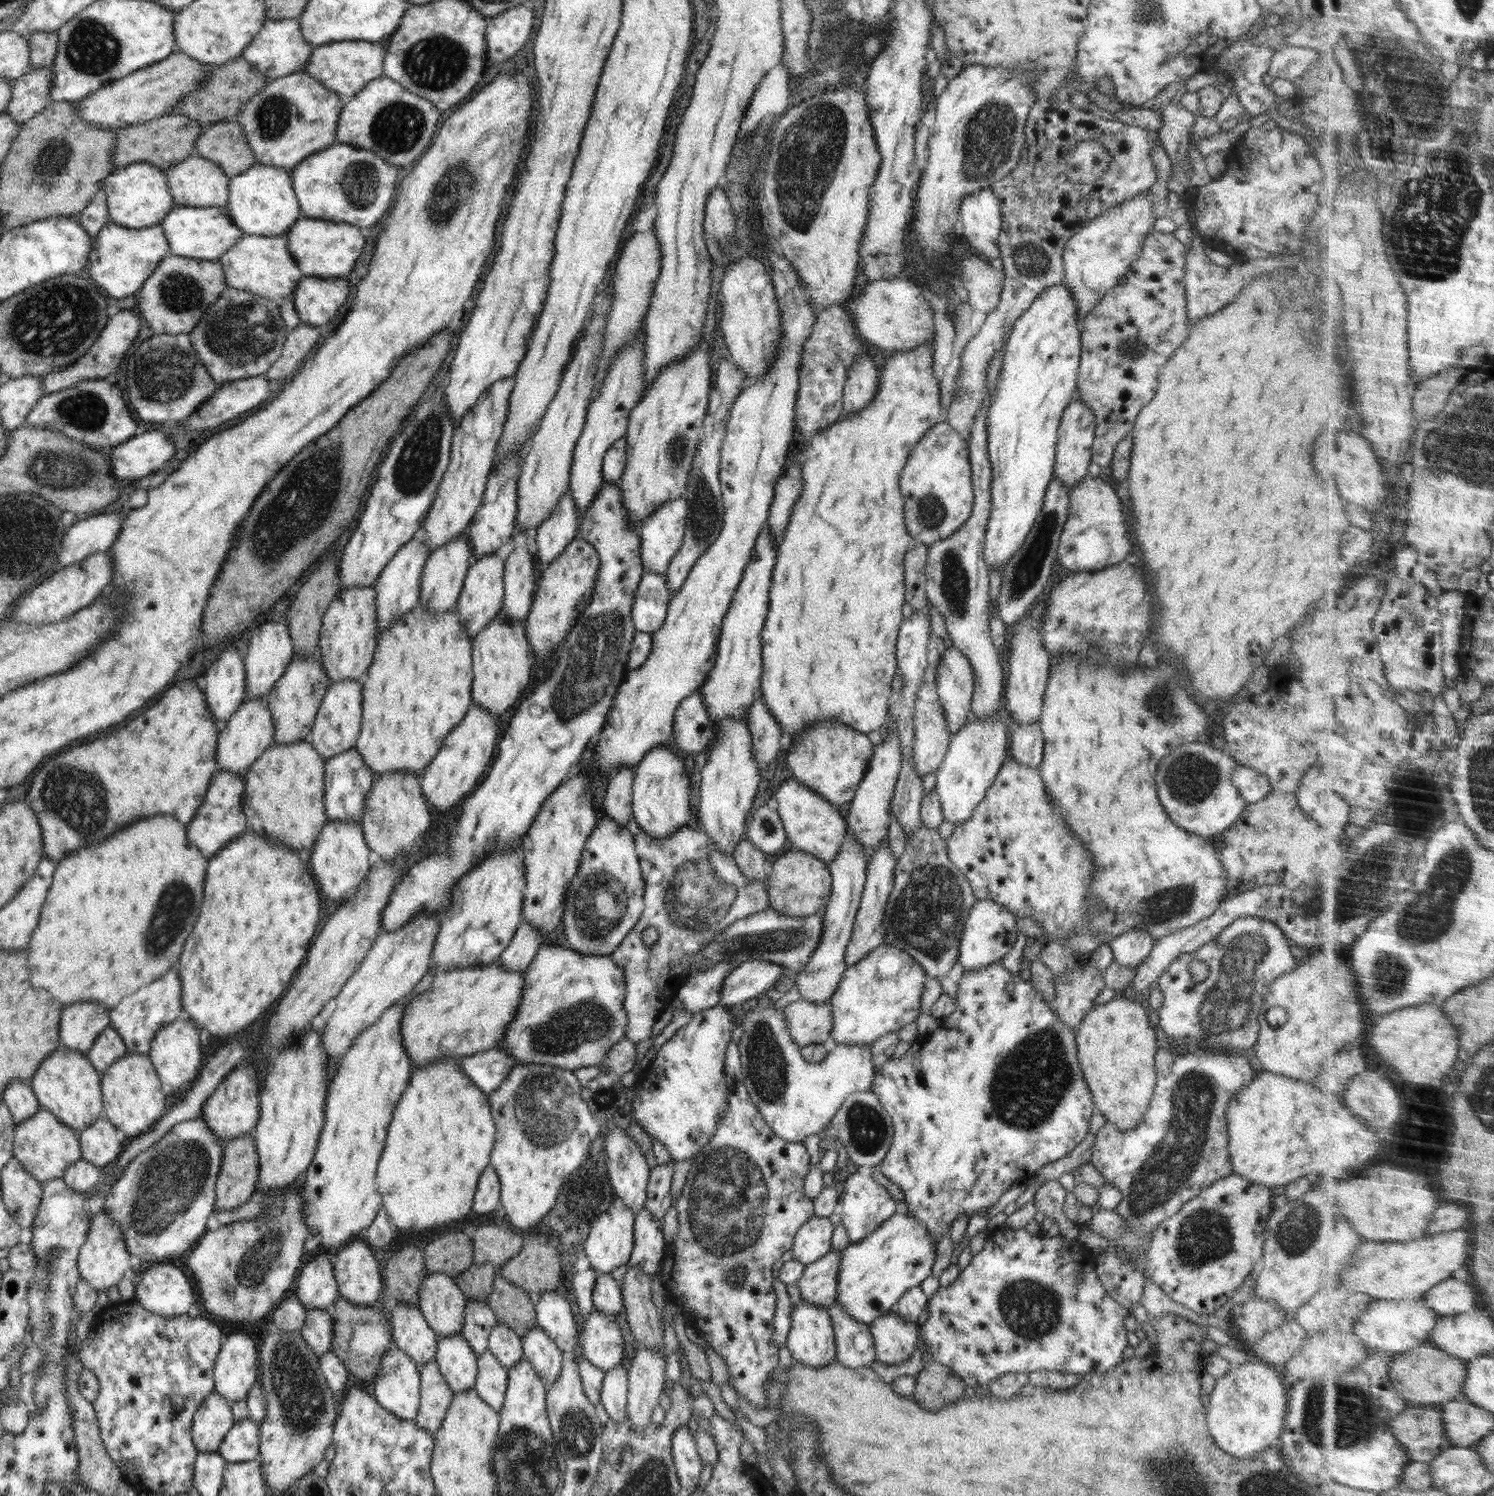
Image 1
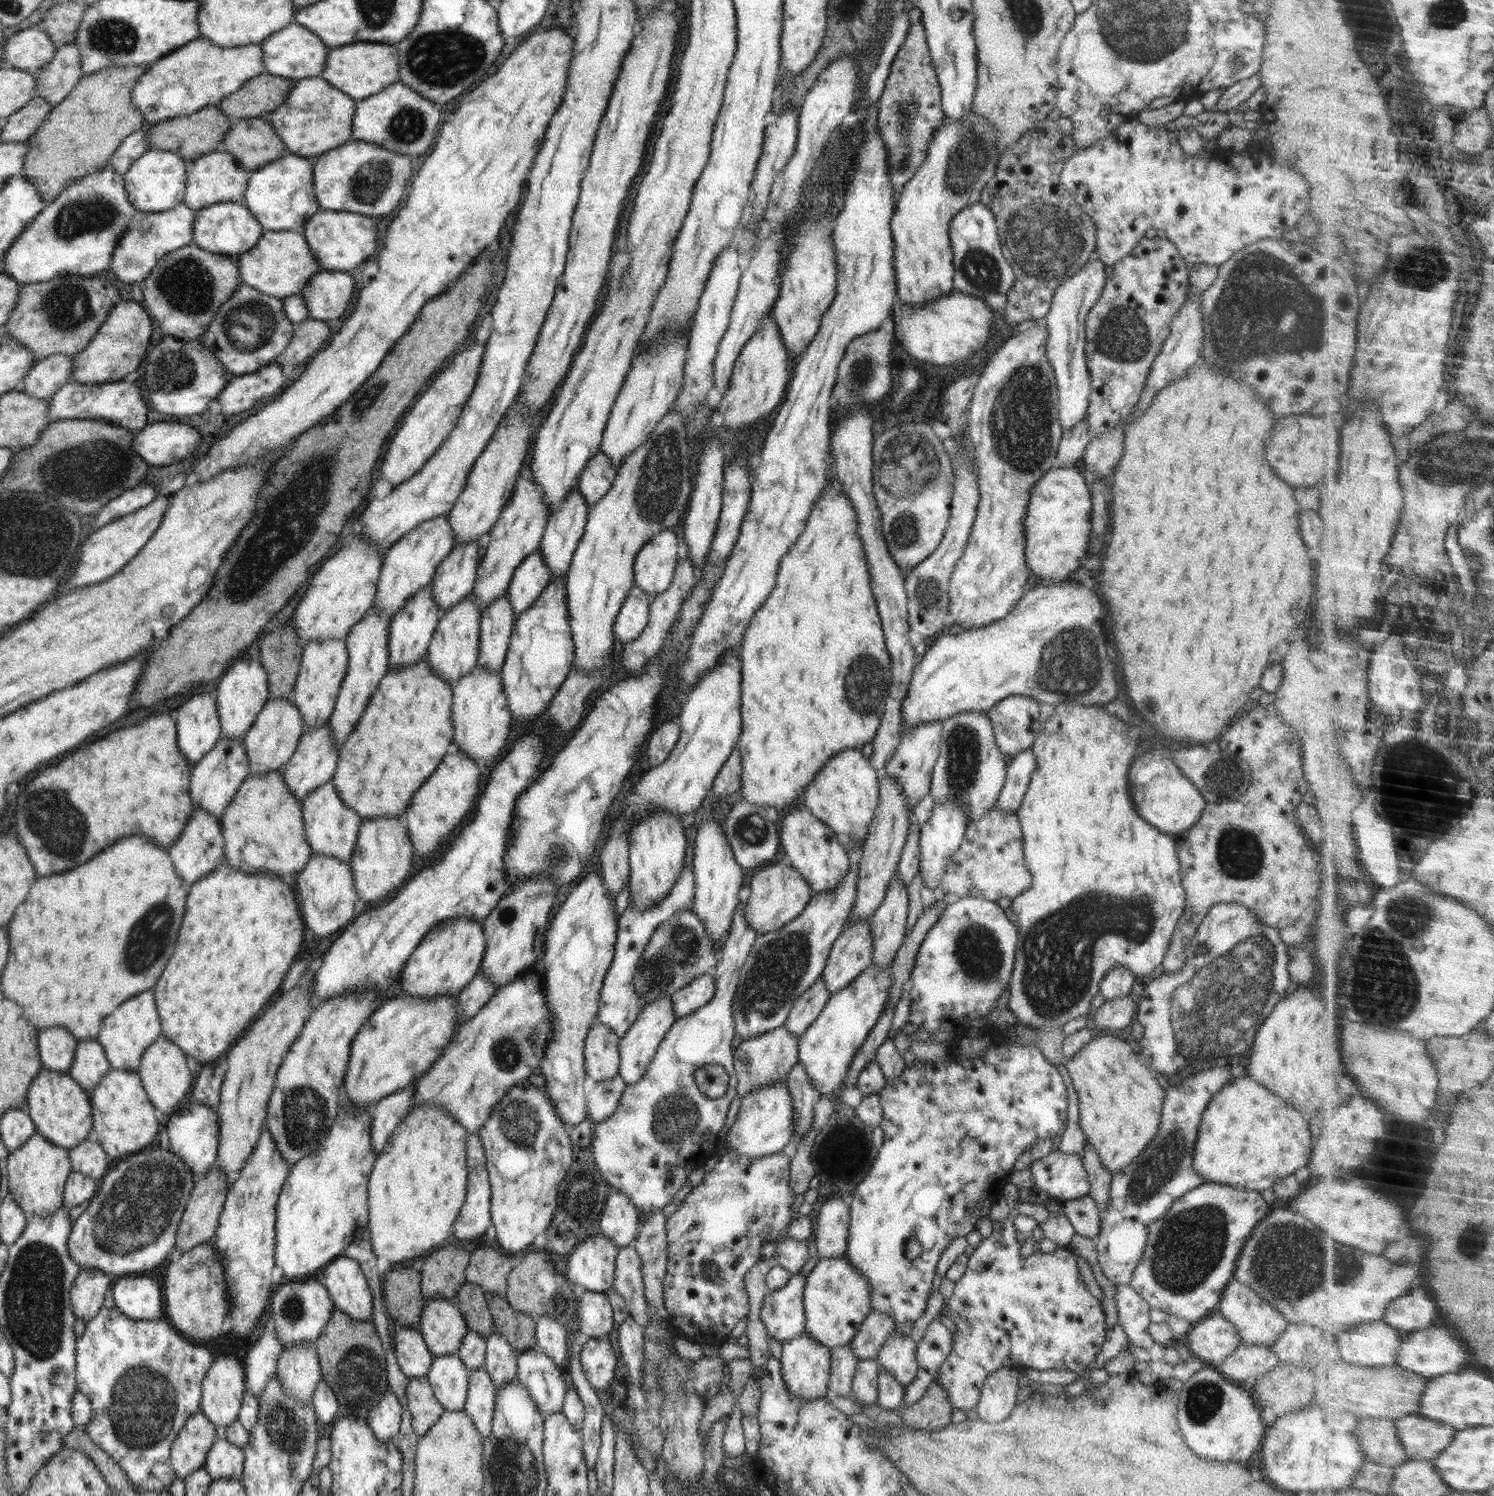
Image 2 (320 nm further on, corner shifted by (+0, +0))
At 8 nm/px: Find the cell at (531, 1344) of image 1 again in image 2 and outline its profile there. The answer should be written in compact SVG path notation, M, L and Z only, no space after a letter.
M532 1349L519 1353L516 1379L526 1387L536 1407L544 1416L562 1411L567 1392L566 1382L562 1376L562 1367L554 1364L546 1354L534 1352Z

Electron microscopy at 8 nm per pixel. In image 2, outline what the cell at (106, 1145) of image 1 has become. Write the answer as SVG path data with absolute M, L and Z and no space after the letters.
M89 1137L84 1142L78 1144L69 1151L71 1170L100 1180L113 1165L106 1151L94 1141L94 1137Z

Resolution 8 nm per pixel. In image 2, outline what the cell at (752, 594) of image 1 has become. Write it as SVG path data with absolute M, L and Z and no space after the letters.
M738 646L727 650L721 658L721 662L708 672L705 672L699 682L690 689L690 692L684 695L681 711L677 717L680 727L678 742L674 745L669 757L662 764L651 767L642 776L639 784L634 786L632 794L622 800L622 812L620 814L628 817L633 825L639 822L640 817L646 811L670 811L672 815L676 815L678 818L682 814L692 814L700 808L701 803L712 790L714 777L718 776L719 768L722 768L723 762L734 750L742 732L740 708L742 673L739 650L740 647Z

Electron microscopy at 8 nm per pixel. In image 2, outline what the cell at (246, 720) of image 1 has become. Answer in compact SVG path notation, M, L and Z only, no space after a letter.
M220 737L210 752L207 752L192 767L190 778L190 799L194 807L200 807L204 811L221 819L224 810L234 799L236 792L242 786L242 782L250 775L247 752L241 740Z

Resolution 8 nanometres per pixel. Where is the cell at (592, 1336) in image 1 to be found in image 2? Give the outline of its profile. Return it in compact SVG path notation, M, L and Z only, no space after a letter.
M596 1338L583 1344L580 1351L580 1362L586 1378L596 1391L604 1390L616 1374L616 1352L607 1339Z

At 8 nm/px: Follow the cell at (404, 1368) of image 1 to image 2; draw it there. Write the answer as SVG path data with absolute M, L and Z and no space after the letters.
M389 1386L382 1399L378 1404L375 1404L374 1409L369 1412L366 1418L374 1436L380 1442L388 1442L395 1434L398 1434L402 1411L402 1404Z

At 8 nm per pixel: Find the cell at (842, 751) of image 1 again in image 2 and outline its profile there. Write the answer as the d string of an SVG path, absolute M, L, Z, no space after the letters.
M847 748L835 754L806 787L800 802L814 817L831 827L844 849L850 849L852 843L863 847L862 843L866 841L868 827L879 802L880 777L861 751L862 749Z

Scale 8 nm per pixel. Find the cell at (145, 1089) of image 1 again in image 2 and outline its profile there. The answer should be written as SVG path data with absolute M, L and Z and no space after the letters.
M111 1069L103 1076L94 1090L90 1091L92 1105L93 1137L114 1162L134 1154L156 1138L163 1124L154 1112L137 1072Z

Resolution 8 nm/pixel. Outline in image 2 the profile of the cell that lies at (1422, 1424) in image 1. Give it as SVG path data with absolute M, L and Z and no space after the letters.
M1362 1418L1356 1433L1368 1461L1397 1468L1412 1460L1398 1436L1397 1419Z

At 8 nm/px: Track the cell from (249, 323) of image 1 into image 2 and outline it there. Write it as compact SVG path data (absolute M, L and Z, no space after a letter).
M242 284L218 309L214 321L200 341L211 350L230 375L241 376L274 362L288 346L294 329L284 312L282 299Z

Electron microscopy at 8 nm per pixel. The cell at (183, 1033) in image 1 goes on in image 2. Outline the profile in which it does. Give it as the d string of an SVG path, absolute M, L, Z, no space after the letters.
M162 1035L149 1048L146 1048L136 1072L140 1075L144 1090L154 1108L158 1108L162 1112L172 1112L175 1110L174 1106L179 1106L184 1102L184 1098L189 1098L194 1078L188 1067L186 1056L180 1046L170 1042Z

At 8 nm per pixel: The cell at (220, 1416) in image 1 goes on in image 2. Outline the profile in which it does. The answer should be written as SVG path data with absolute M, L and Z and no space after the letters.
M201 1410L192 1415L171 1446L170 1462L177 1478L183 1480L191 1472L203 1467L212 1443L221 1436L222 1433Z

